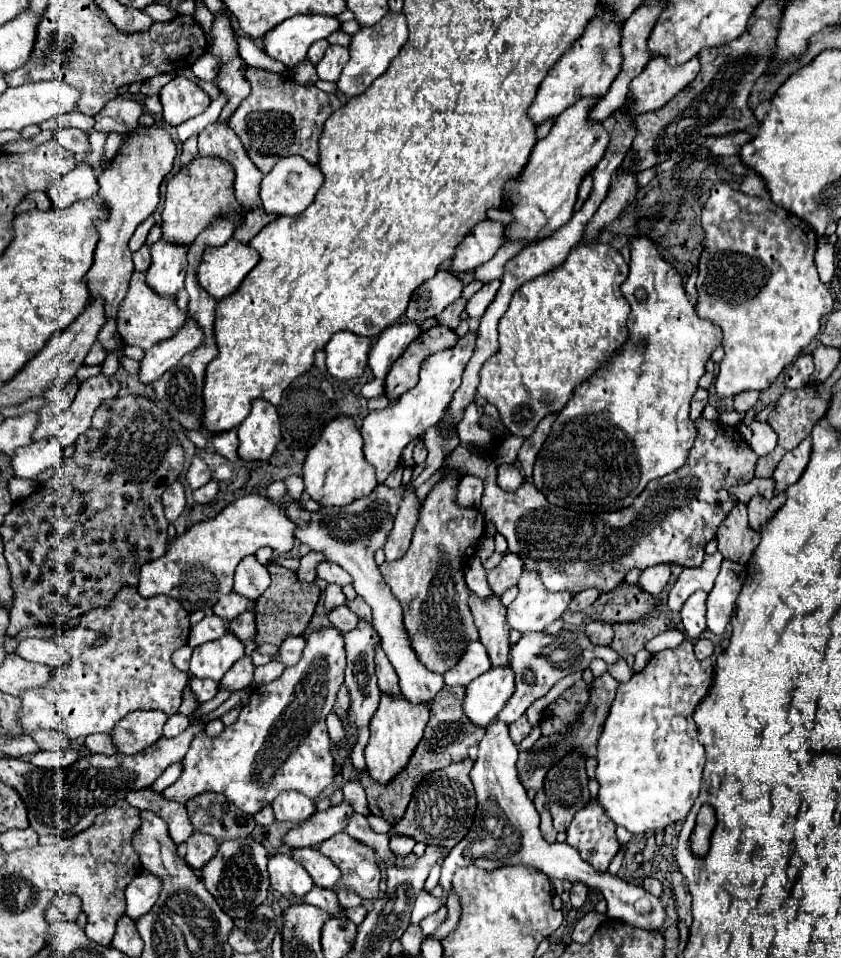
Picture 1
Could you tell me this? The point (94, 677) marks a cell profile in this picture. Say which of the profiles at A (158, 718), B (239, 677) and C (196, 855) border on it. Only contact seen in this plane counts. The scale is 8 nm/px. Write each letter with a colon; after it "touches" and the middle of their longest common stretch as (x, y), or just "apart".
A: touches (139, 710)
B: apart
C: apart

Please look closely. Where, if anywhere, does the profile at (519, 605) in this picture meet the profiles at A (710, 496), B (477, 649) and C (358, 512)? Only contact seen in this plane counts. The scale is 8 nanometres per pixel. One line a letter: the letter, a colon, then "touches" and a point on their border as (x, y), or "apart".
A: touches (545, 586)
B: apart
C: apart

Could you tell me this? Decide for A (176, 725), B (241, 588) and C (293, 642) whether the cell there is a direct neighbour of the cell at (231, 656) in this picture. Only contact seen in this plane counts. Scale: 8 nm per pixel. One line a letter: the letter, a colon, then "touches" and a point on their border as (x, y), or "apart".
A: apart
B: apart
C: apart

